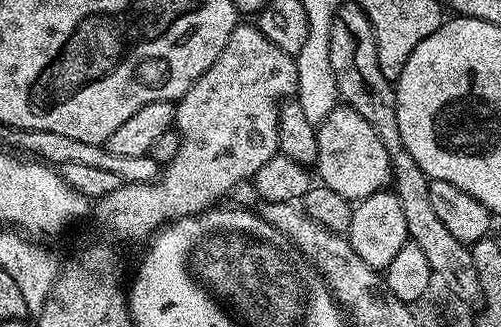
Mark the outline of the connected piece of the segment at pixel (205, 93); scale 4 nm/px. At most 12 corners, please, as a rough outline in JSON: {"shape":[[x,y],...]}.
{"shape":[[238,23],[176,102],[177,154],[95,205],[121,241],[214,208],[279,151],[297,62]]}

